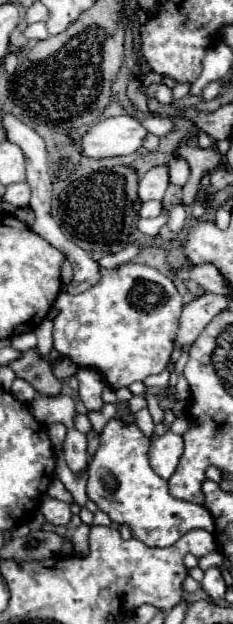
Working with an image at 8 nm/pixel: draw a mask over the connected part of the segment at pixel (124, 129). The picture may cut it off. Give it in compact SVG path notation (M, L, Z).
M115 116L93 124L77 144L81 146L81 156L105 160L137 152L145 134L147 130L133 116Z

